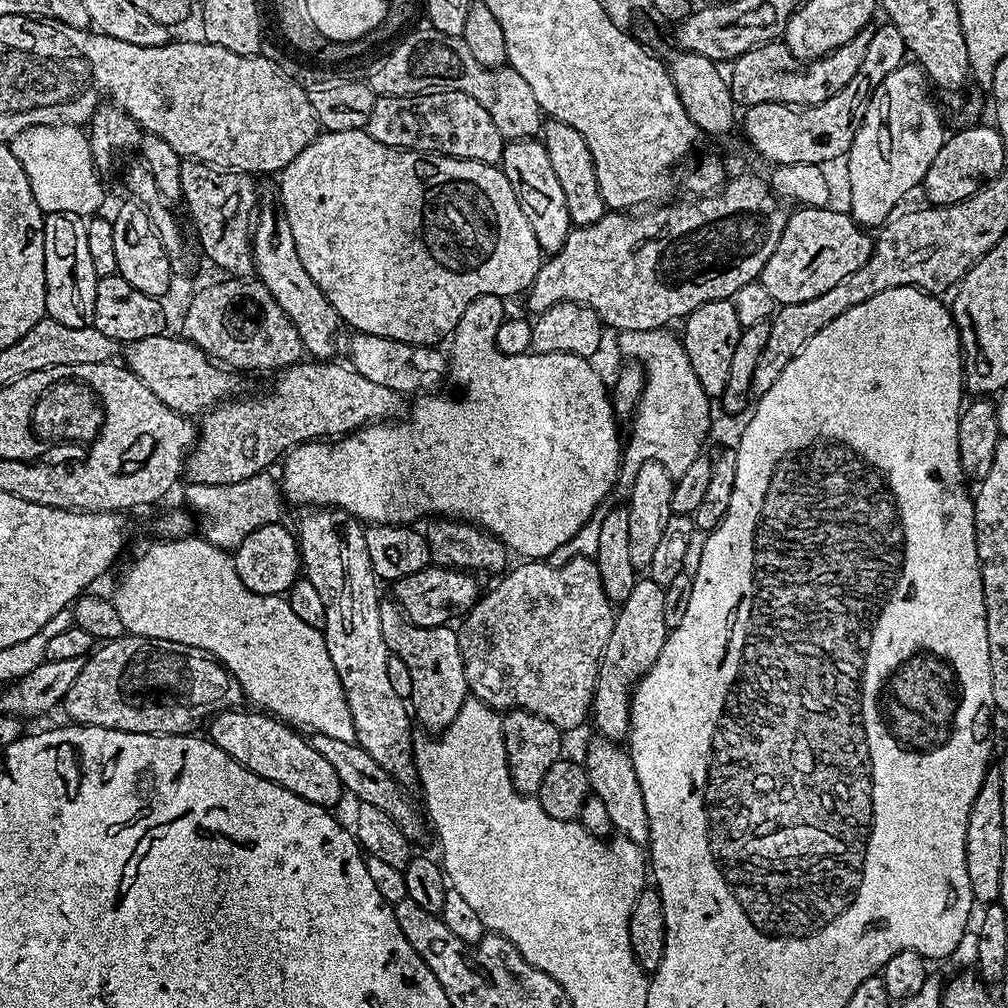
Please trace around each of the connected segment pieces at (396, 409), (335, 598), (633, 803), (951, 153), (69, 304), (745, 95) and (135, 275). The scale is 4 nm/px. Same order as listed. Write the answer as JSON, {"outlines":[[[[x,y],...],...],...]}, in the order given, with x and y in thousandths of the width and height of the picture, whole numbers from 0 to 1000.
{"outlines":[[[[299,359],[287,365],[277,366],[267,383],[266,389],[255,393],[242,393],[239,397],[227,395],[203,409],[196,417],[196,432],[186,456],[183,457],[182,475],[188,480],[203,479],[205,482],[224,482],[225,479],[243,477],[258,469],[265,469],[269,460],[290,447],[295,440],[318,435],[333,435],[362,425],[365,421],[376,421],[396,414],[401,405],[402,394],[379,383],[367,379],[360,371],[355,371],[344,360],[338,359]]],[[[311,503],[298,516],[298,528],[296,527],[296,539],[298,541],[298,559],[300,561],[301,570],[308,577],[312,577],[312,581],[315,585],[315,590],[319,592],[319,601],[323,601],[323,617],[319,624],[321,628],[321,640],[327,649],[327,657],[331,657],[331,665],[335,669],[335,677],[339,677],[339,685],[343,688],[343,700],[347,700],[347,712],[349,719],[353,725],[352,737],[359,740],[359,744],[363,744],[363,748],[367,748],[367,752],[371,752],[371,756],[375,756],[375,760],[379,760],[379,764],[383,764],[389,771],[402,780],[409,780],[414,777],[415,767],[413,765],[413,747],[411,745],[411,733],[409,734],[409,722],[411,723],[411,714],[407,709],[406,699],[399,692],[395,692],[395,688],[391,685],[391,681],[387,678],[387,665],[383,661],[387,650],[382,635],[379,633],[379,613],[375,613],[375,605],[379,588],[373,584],[375,580],[375,572],[371,569],[371,565],[367,562],[367,546],[363,542],[363,534],[361,533],[362,521],[354,516],[352,512],[341,508],[338,504],[314,504]]],[[[590,732],[577,749],[577,757],[583,769],[583,781],[601,799],[608,822],[625,835],[636,839],[645,832],[645,813],[641,812],[641,795],[637,793],[637,780],[633,780],[633,768],[622,741],[610,734]]],[[[968,123],[945,135],[943,132],[938,138],[935,149],[931,149],[927,161],[923,161],[923,169],[919,169],[915,190],[921,193],[920,201],[925,204],[939,204],[962,196],[970,188],[997,170],[996,151],[998,145],[992,136],[992,128],[987,125],[979,127],[976,123]]],[[[49,210],[44,216],[45,311],[62,323],[88,324],[93,315],[93,292],[97,277],[85,241],[85,218],[77,212]]],[[[867,27],[856,28],[843,42],[831,46],[827,51],[810,60],[796,61],[784,54],[777,42],[757,44],[725,61],[724,86],[726,97],[739,108],[753,103],[785,103],[788,107],[803,107],[827,97],[831,89],[843,82],[851,73],[855,62],[859,62],[859,50],[863,50],[863,38],[867,38]]],[[[130,196],[124,199],[124,202],[116,208],[115,214],[110,215],[113,224],[113,253],[117,260],[116,271],[125,276],[125,280],[129,280],[133,288],[141,288],[141,292],[163,296],[170,288],[173,277],[169,256],[153,228],[147,207]]]]}

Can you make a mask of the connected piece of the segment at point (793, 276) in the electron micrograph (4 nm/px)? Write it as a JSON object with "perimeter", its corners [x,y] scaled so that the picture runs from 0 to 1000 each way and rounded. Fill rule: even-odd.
{"perimeter":[[[794,204],[787,214],[785,211],[779,217],[776,236],[772,236],[772,244],[754,269],[752,279],[764,288],[764,296],[768,296],[771,303],[804,300],[804,296],[819,292],[819,288],[831,284],[835,276],[843,276],[847,268],[859,264],[865,251],[866,235],[855,228],[840,209],[828,210],[827,206]]]}

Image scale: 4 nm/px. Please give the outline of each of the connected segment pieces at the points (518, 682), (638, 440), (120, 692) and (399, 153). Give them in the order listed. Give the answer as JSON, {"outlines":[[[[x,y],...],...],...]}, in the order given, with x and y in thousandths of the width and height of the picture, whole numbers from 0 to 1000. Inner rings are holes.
{"outlines":[[[[571,552],[568,556],[562,558],[560,562],[550,563],[541,557],[519,557],[512,563],[507,563],[496,574],[498,574],[485,590],[477,590],[472,600],[463,611],[455,616],[460,622],[460,628],[456,632],[456,648],[460,654],[460,668],[464,678],[464,686],[471,693],[476,694],[482,701],[490,702],[499,708],[509,704],[534,708],[542,712],[542,716],[550,716],[550,720],[557,724],[563,722],[575,722],[584,713],[587,705],[587,693],[591,684],[593,673],[593,661],[599,648],[601,637],[605,633],[610,615],[610,602],[608,596],[604,595],[599,588],[599,582],[593,569],[593,562],[590,555],[582,552]]],[[[662,324],[649,327],[629,327],[615,329],[615,345],[624,358],[635,362],[639,367],[639,386],[631,408],[625,414],[627,430],[622,430],[617,444],[615,469],[611,481],[607,483],[606,495],[622,498],[626,494],[629,476],[641,458],[652,456],[666,467],[668,473],[676,472],[699,447],[698,436],[706,421],[706,405],[692,371],[685,363],[685,355],[679,346],[679,338]]],[[[124,629],[116,635],[102,636],[84,654],[77,673],[65,685],[62,706],[75,720],[182,730],[218,706],[238,702],[243,694],[240,681],[230,668],[204,645]]],[[[356,127],[355,129],[335,129],[334,131],[318,130],[313,138],[308,141],[308,145],[304,145],[304,149],[300,149],[300,153],[296,153],[296,157],[292,157],[292,161],[288,161],[282,166],[281,171],[277,172],[276,179],[278,179],[276,189],[282,203],[282,211],[288,220],[288,228],[292,232],[292,240],[296,244],[296,256],[300,256],[300,264],[304,264],[304,272],[308,272],[308,276],[312,276],[312,280],[315,280],[315,288],[319,288],[319,292],[323,292],[327,304],[331,304],[331,308],[336,312],[338,318],[344,324],[346,321],[349,327],[353,329],[362,329],[368,333],[378,333],[379,335],[394,337],[395,339],[403,339],[404,341],[436,342],[438,340],[436,337],[443,338],[448,330],[451,329],[454,319],[458,315],[462,304],[466,304],[466,300],[470,300],[475,294],[505,296],[504,294],[512,294],[515,290],[517,292],[523,291],[528,285],[530,276],[534,272],[538,261],[538,251],[534,244],[534,236],[530,236],[530,228],[526,228],[526,220],[522,220],[522,212],[518,212],[518,204],[514,204],[514,196],[510,192],[502,173],[490,163],[479,163],[473,159],[455,159],[449,155],[438,155],[436,151],[407,151],[403,147],[388,147],[371,137],[367,137],[364,129]]]]}

